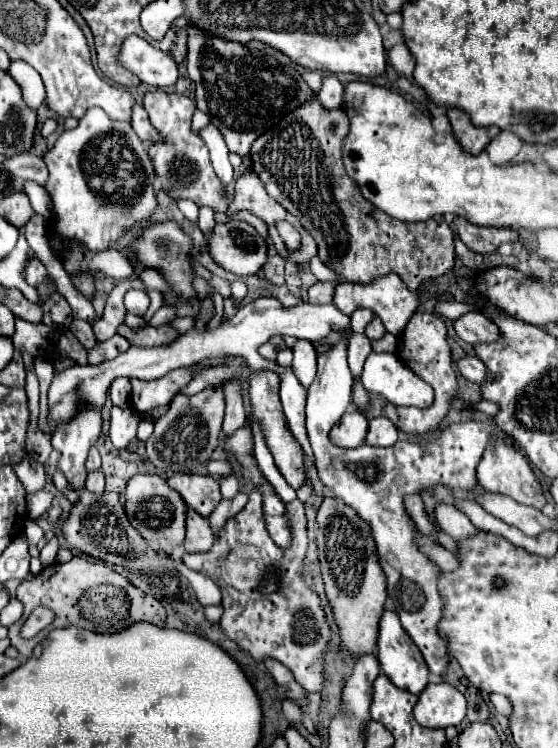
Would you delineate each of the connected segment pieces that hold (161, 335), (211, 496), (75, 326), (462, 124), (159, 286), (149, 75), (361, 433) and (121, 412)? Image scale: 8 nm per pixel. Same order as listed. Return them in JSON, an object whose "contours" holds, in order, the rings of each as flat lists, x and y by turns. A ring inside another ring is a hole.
{"contours":[[[169,322,163,324,163,326,157,326,157,328,145,328,145,330,139,330,139,332,135,332,129,326,121,324,117,328,117,334,127,338,129,344,145,346,145,348,149,348,149,346,163,346,163,344,169,344,175,338,179,338,179,332]],[[175,474,167,480,167,484,181,494,187,506,197,510,201,516,209,518,221,500,219,482,213,476,199,474]],[[73,320,73,324,71,324,71,332,75,334,75,338,85,346,85,348,93,348,93,344,97,342,95,340,95,334,93,334,93,330,91,330,91,324,89,322,85,322,85,320]],[[449,108,447,116,451,120,453,134,463,144,463,150,467,150,469,154,481,154,487,148,487,144,499,134,497,126,489,126,489,128,473,126,469,116,459,108]],[[149,268,141,270,139,272,139,280,145,284,145,288,155,288,159,292,167,292,169,290,169,286,163,280,163,276,159,272,155,272,155,270,149,270]],[[139,36,125,38,119,62,125,68,133,70,133,74,137,74,141,82,153,88,173,86,179,78,177,62,173,60,173,56,159,48,153,48]],[[351,410,343,414,341,422,337,422,331,430,331,442,337,444,339,448,359,448,365,442,367,436,367,424,369,420,365,418,363,412]],[[113,406,109,438,117,450,129,450,129,444,137,438,139,420,141,420,141,416,133,408]]]}

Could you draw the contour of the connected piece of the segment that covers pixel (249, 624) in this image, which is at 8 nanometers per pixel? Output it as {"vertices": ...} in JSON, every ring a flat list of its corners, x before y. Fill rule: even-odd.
{"vertices":[[253,490,249,494,247,506,237,512,217,534,217,542,213,548,205,554,185,554,183,562,201,574,207,574,221,586,223,592,223,606,225,612,221,616,221,628,229,638,233,638,243,650,249,650,249,654,255,660,267,660,275,658,281,664,285,664,297,678,297,682,307,690,321,694,323,684,325,684,325,672,323,672,323,652,327,650,327,642,331,638,331,622,327,620,327,610,321,606,321,598,317,592,313,592,305,578,303,578,303,562,307,554,307,518,305,518,305,506,301,500,293,500,285,504,285,516,289,518,289,528,291,528,291,546,289,548,279,548,267,528,265,528,265,516,263,516,263,498,259,490]]}

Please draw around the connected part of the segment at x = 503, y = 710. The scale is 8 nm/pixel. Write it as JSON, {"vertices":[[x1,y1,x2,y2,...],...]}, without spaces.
{"vertices":[[491,694,491,702,493,702,493,706,495,706,495,710,497,710,499,714,503,714,505,718,509,718,509,716,511,716,511,712,513,712,513,706,509,704,509,702,511,702,509,698,505,698,505,696,499,696,499,694]]}

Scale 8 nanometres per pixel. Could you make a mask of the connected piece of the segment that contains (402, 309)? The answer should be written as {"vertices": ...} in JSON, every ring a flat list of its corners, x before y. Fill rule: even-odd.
{"vertices":[[385,274,385,276,375,278,375,280,369,282,369,284,339,284,337,290,335,290,333,304,335,304,339,310,345,310,345,314,349,314,349,316,351,316,357,308,369,308,369,310,373,310,373,312,383,320,387,332,399,336,399,334,405,330,405,326,407,326,411,314,417,310,417,306,423,304,423,302,429,300,429,298,435,298,435,300,453,300,451,294,443,294,443,292,437,292,437,294,433,294,433,292,425,292,425,294,413,292,413,290,409,290,407,284,399,278,399,274]]}

